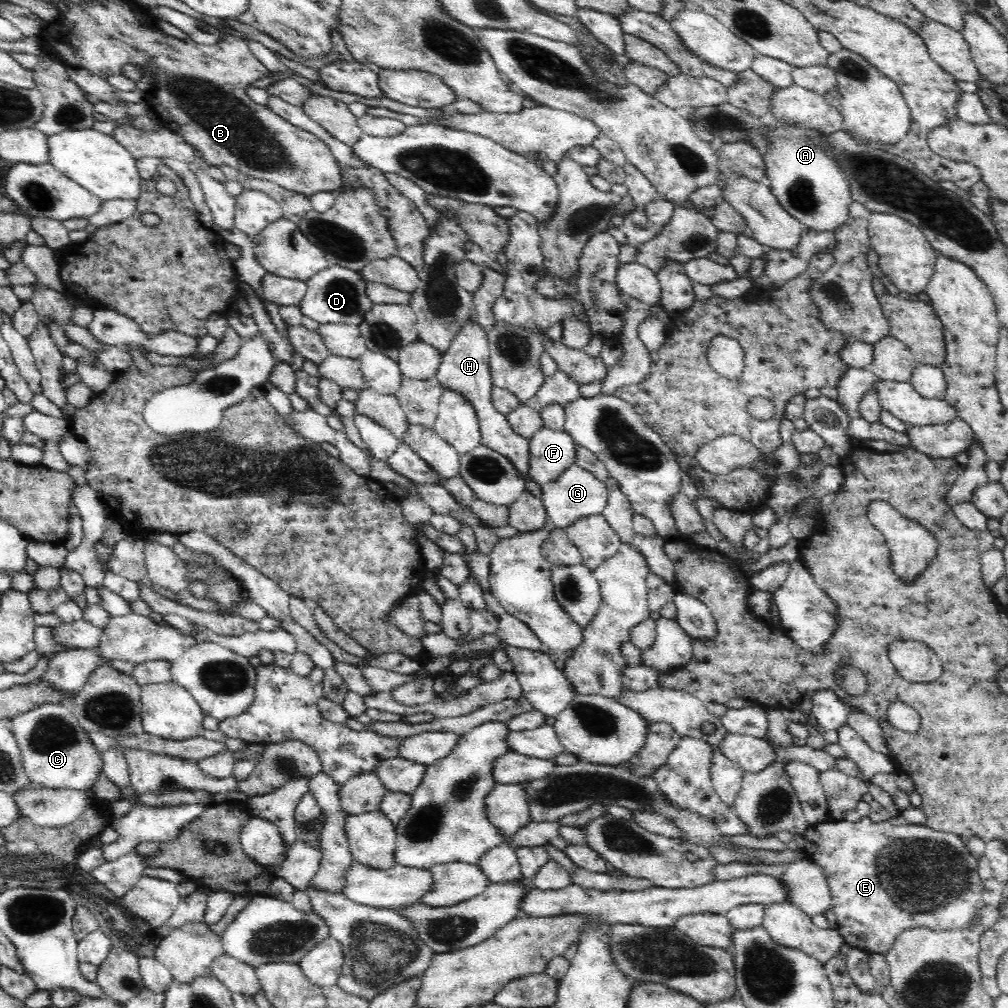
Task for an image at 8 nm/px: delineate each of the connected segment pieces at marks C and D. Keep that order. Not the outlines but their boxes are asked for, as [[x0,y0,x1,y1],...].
[[7,704,101,791],[300,264,374,324]]

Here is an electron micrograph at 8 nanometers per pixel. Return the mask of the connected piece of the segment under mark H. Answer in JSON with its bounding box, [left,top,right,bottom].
[435,320,541,497]

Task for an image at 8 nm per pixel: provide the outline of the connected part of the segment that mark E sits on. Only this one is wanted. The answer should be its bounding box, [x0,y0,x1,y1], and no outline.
[803,815,985,955]

